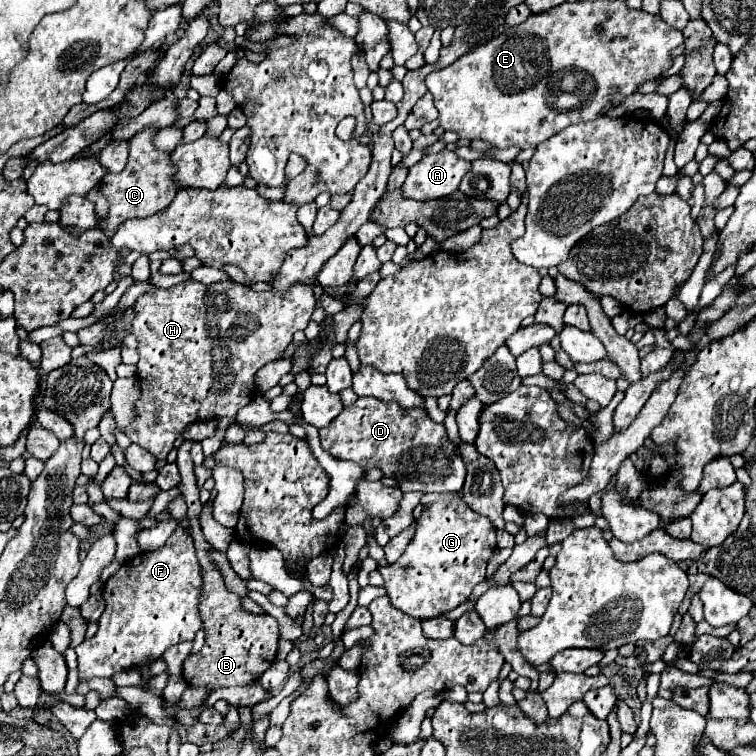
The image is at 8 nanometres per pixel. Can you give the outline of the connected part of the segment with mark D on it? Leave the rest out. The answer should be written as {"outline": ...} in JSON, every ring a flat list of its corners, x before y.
{"outline":[[358,397,358,401,350,407,344,407,344,411,326,427,320,429,320,441,326,453,330,453,334,459,348,459,358,463,360,467,368,469,380,469,386,477,400,477,400,489,404,493,408,491,422,491,422,493,434,493,434,491,460,491,464,485,466,467,458,453,454,451,454,445,446,437,446,429,438,423,434,423,428,413,418,413,418,409,402,409,394,403,384,403,376,397]]}

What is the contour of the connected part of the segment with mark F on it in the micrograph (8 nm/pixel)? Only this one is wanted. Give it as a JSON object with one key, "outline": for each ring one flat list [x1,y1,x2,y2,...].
{"outline":[[178,527,168,543,156,551,146,551,120,569,104,583,102,597,106,609,98,619,98,633,76,647,78,679,114,677,124,669,136,669,154,663,164,651,182,641,194,641,202,627,198,615,200,565,194,553,192,535]]}

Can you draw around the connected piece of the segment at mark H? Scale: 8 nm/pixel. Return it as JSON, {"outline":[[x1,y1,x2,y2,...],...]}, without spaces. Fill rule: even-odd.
{"outline":[[186,281,170,289,150,291,138,297,136,305,138,317,132,325,132,331,138,339,140,361,136,367,142,395,136,401,136,419,130,429,126,429,126,435,132,439,132,443,138,443,140,447,146,447,152,455,156,455,156,459,166,459,166,455,174,447,176,437,188,423,200,419,216,419,216,413,220,413,218,417,236,417,236,411,252,401,250,391,254,395,256,371,262,365,278,359,290,345,292,335,306,329,316,307,316,299,308,285,294,285,294,289,288,289,286,293,274,293,274,289,254,291,230,281,212,285],[210,351,216,353,220,359,208,361]]}

